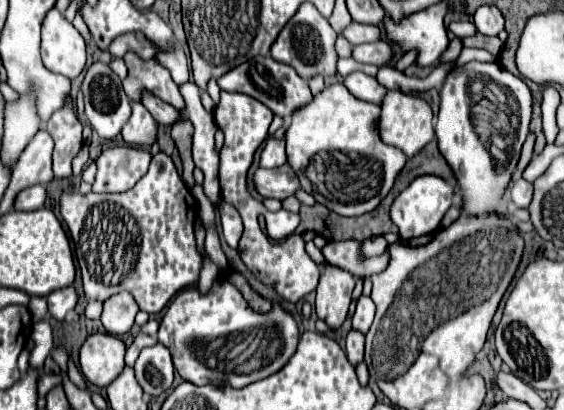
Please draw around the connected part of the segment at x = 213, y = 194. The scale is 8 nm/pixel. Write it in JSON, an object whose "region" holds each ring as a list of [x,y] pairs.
{"region":[[[194,81],[186,83],[186,87],[180,87],[180,91],[182,97],[186,99],[184,115],[194,125],[194,145],[192,145],[194,163],[204,173],[204,193],[214,205],[218,205],[220,203],[220,179],[218,179],[220,157],[214,145],[214,133],[218,125],[214,121],[214,115],[204,111],[200,103],[200,91]]]}

